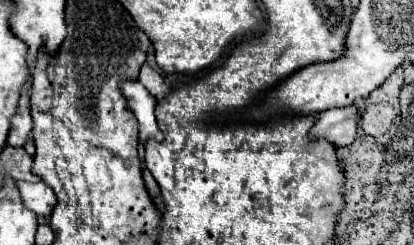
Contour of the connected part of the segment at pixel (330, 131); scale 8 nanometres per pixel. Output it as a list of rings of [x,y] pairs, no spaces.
[[[344,106],[336,110],[326,110],[318,114],[314,126],[310,128],[310,140],[326,140],[336,148],[350,146],[356,138],[358,110],[354,106]]]

